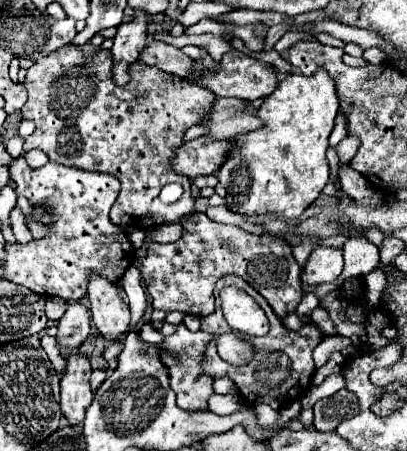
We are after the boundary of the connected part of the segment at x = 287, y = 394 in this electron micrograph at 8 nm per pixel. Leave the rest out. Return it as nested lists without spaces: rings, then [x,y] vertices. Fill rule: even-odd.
[[[227,275],[227,277],[221,277],[215,285],[215,311],[213,315],[207,315],[207,317],[201,317],[201,331],[207,331],[211,335],[215,333],[223,333],[223,315],[221,315],[221,303],[219,303],[219,291],[227,285],[235,285],[235,287],[241,287],[243,291],[251,293],[255,297],[255,301],[261,305],[261,309],[269,315],[269,323],[271,323],[271,331],[263,337],[251,337],[251,335],[245,335],[245,333],[239,333],[239,337],[243,341],[247,341],[251,347],[253,347],[253,359],[241,367],[237,365],[231,365],[227,361],[223,361],[217,353],[217,347],[215,347],[215,341],[209,341],[207,343],[207,349],[205,349],[205,355],[203,355],[203,361],[201,361],[201,369],[205,371],[205,375],[211,375],[213,379],[219,379],[219,377],[231,377],[233,383],[239,387],[243,399],[249,403],[249,405],[255,405],[255,403],[267,403],[269,407],[273,409],[281,409],[283,405],[303,397],[309,387],[311,387],[311,377],[315,373],[315,365],[313,365],[313,349],[321,343],[323,339],[323,333],[319,331],[319,327],[315,327],[315,323],[305,323],[299,331],[291,331],[287,329],[281,319],[275,315],[275,311],[269,307],[269,303],[257,295],[247,283],[243,283],[243,279],[239,279],[237,275]]]

